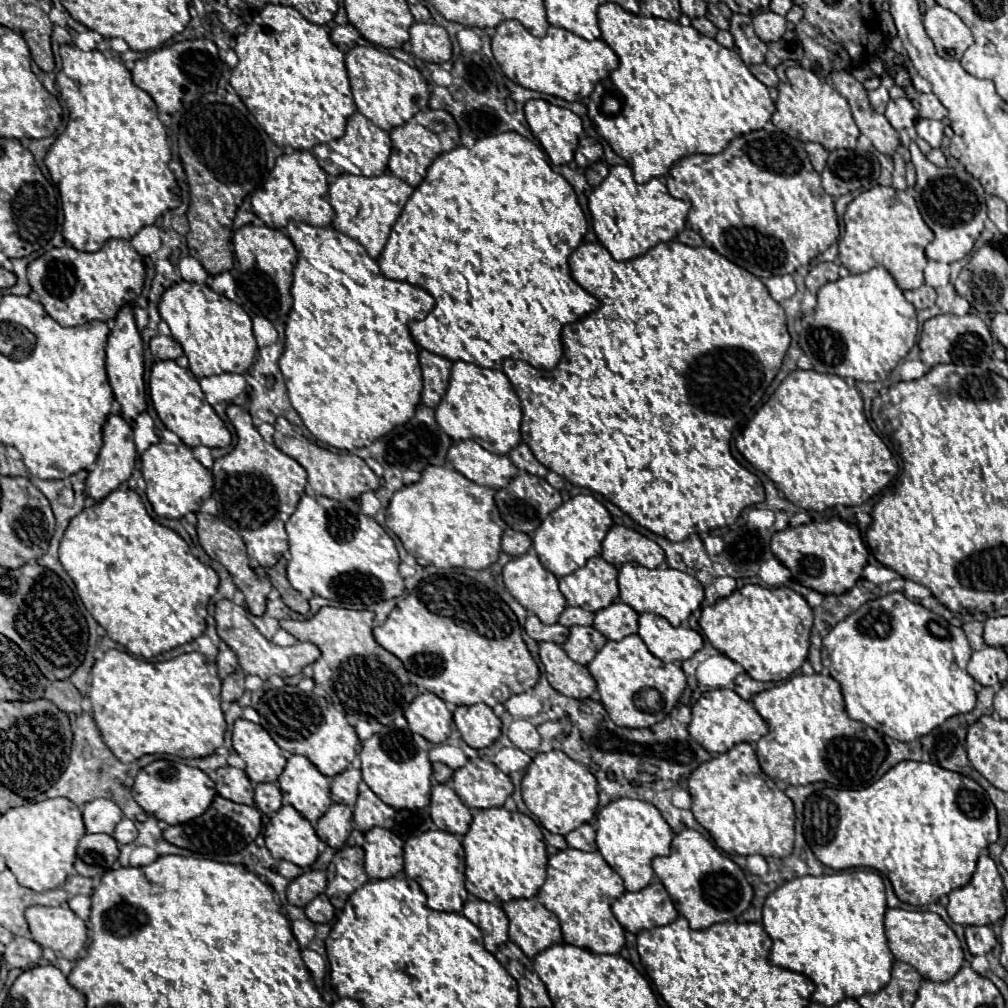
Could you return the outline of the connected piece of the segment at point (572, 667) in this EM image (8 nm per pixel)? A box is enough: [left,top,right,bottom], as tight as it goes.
[539,643,597,699]

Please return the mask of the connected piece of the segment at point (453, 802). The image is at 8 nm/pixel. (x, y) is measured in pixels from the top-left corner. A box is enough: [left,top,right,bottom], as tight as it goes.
[431,785,473,837]

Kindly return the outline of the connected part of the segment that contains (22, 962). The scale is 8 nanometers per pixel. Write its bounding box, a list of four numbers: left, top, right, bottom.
[5,937,41,969]

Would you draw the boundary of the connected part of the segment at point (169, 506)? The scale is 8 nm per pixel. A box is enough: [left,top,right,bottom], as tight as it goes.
[141,441,213,519]

